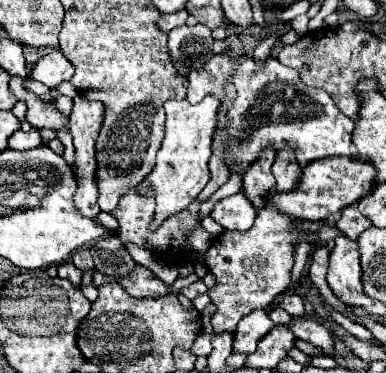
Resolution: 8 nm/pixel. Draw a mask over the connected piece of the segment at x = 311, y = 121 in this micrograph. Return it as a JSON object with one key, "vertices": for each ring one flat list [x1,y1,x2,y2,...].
{"vertices":[[216,54,208,60,208,64,194,72,188,74,188,100,190,102,200,102,206,94,216,94,220,100,224,98,224,92,222,92,222,84,226,80,230,80,236,84,238,88,238,98,234,100,232,108,228,110,228,118,230,118,230,124,228,124,228,134,232,138,232,144,230,144,230,152,226,154,226,164,230,166,232,162,236,162,236,172,244,172,244,168,254,162,258,158,258,152,268,144,268,142,274,142,276,148,282,146,282,142,288,142,294,150,296,150,296,160,300,166,306,166,308,162,312,160,318,160,318,158,326,158,326,156,350,156,352,154,352,132,354,132,354,122,344,116,336,104,332,102,332,98,320,90,320,88,308,88,302,84,298,72,294,68,288,68,288,66,282,66,276,58,268,58,266,66,264,68,258,68,250,56,242,58,240,66,234,68,228,60,226,54]]}

